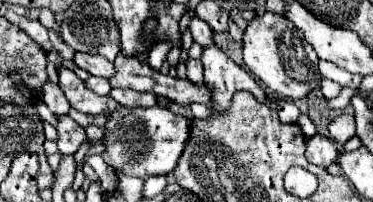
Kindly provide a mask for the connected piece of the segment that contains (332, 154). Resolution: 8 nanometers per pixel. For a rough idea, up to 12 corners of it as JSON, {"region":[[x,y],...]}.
{"region":[[307,138],[305,158],[327,168],[337,160],[335,142]]}

